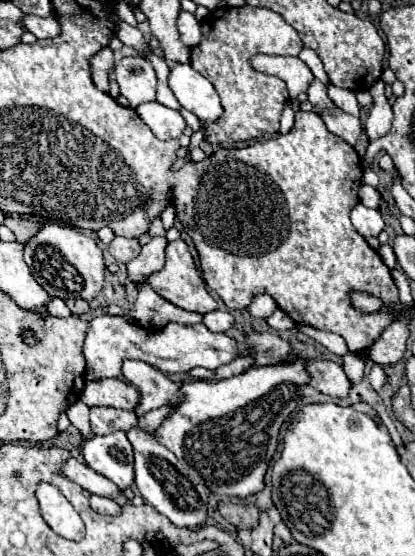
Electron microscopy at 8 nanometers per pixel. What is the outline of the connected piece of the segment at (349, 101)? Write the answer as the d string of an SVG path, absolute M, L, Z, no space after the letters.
M328 85L328 95L330 95L330 99L342 109L342 111L346 111L346 113L350 113L350 115L360 115L360 105L358 105L358 101L356 101L356 95L352 93L352 91L348 91L348 89L340 89L340 87L334 87L334 85Z

